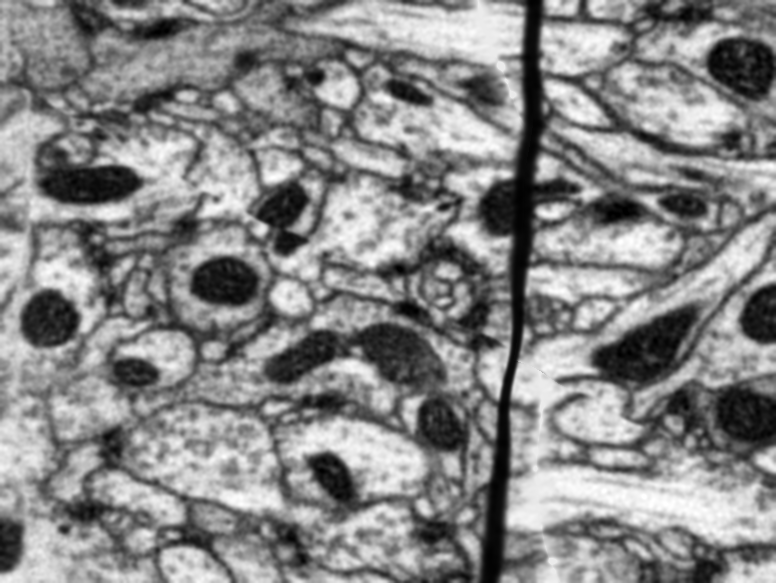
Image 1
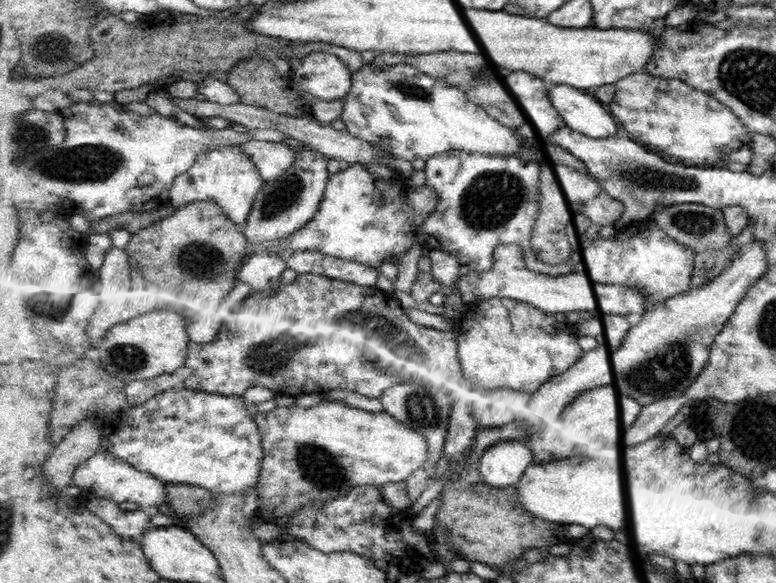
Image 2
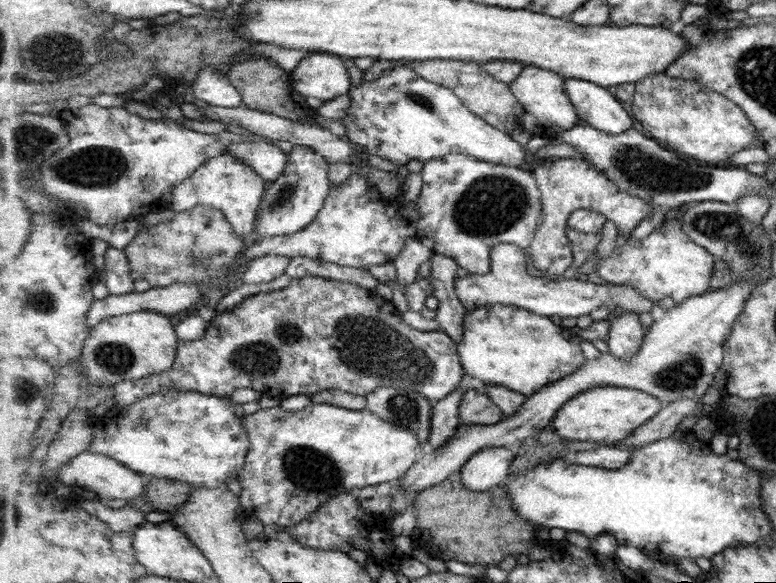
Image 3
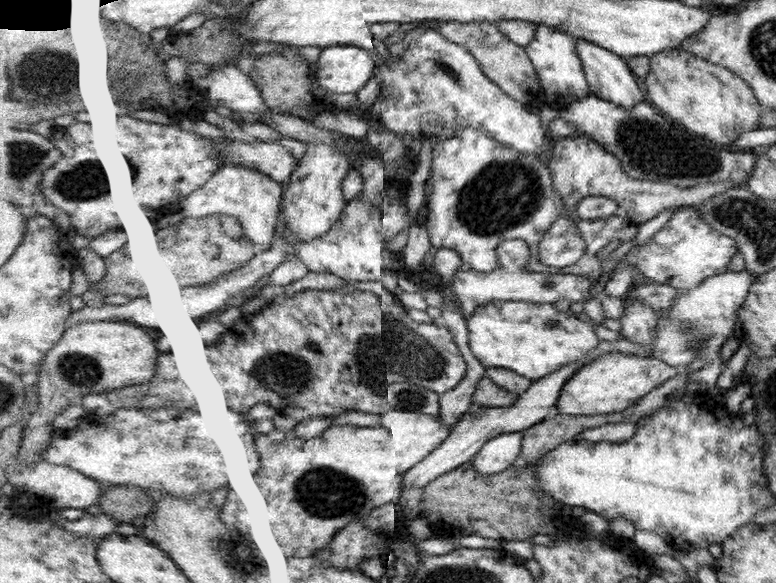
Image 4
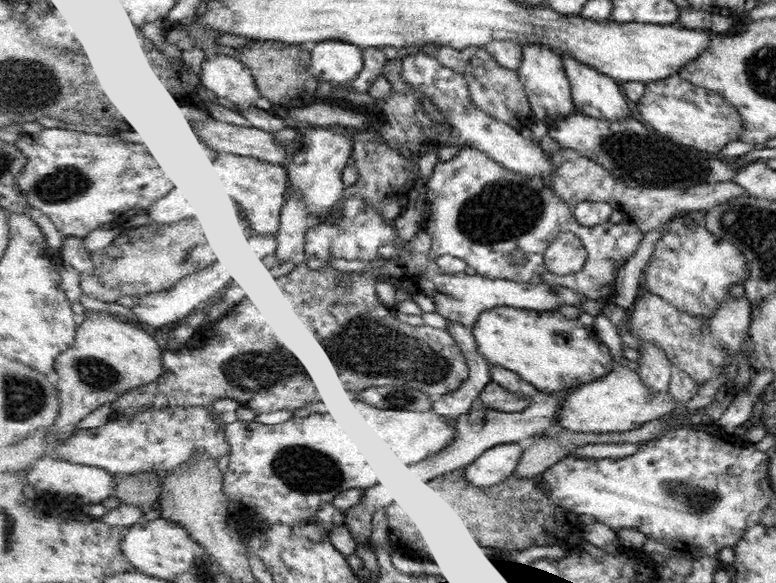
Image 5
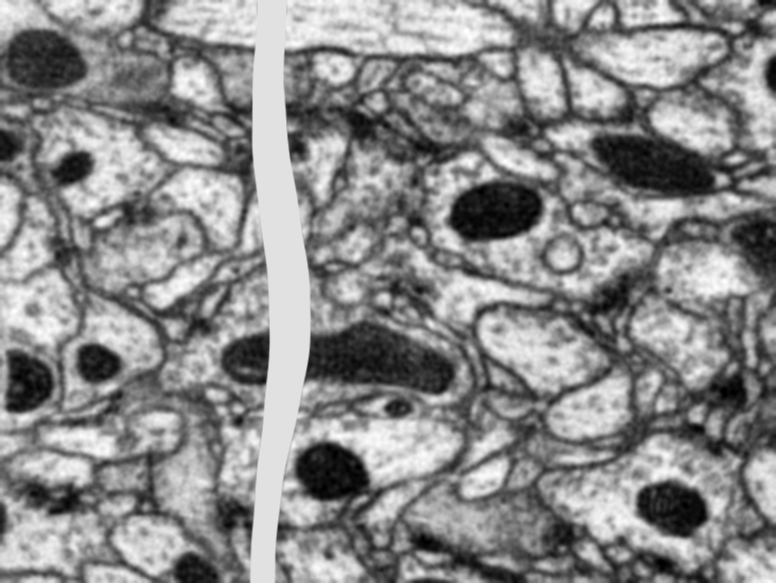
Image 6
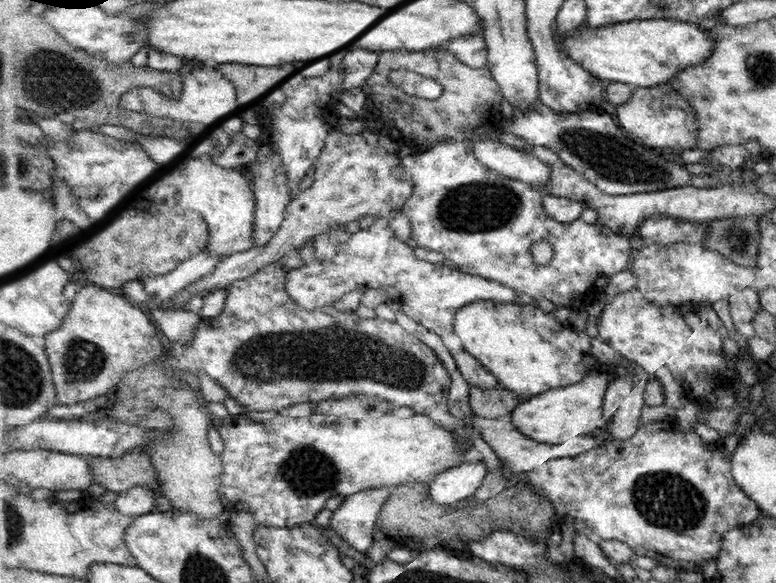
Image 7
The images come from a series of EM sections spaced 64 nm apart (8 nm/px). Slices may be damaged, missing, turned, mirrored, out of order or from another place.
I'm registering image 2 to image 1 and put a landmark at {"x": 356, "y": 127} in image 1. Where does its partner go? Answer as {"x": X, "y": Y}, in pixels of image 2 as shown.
{"x": 348, "y": 121}

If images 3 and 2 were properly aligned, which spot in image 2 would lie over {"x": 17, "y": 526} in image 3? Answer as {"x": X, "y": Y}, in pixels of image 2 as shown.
{"x": 25, "y": 528}

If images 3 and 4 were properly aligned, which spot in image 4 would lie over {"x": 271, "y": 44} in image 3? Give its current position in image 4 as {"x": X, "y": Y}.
{"x": 294, "y": 42}

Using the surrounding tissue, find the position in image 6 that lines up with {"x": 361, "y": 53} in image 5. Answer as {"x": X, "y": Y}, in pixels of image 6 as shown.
{"x": 357, "y": 64}

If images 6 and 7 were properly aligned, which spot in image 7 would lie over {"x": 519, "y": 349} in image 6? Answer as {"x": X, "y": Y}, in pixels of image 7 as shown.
{"x": 496, "y": 348}

